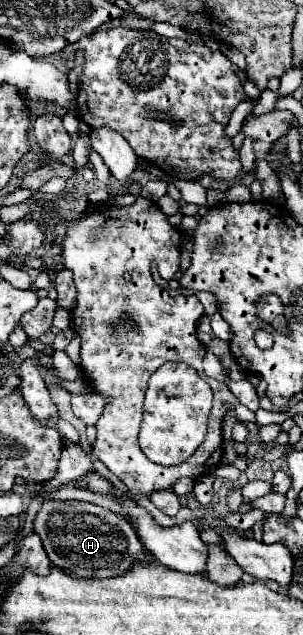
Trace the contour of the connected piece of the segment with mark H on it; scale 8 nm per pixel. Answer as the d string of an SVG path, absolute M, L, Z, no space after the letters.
M46 502L34 520L34 532L40 534L50 562L76 576L108 578L132 568L134 560L146 560L144 548L138 536L134 536L132 526L112 510L90 502Z

